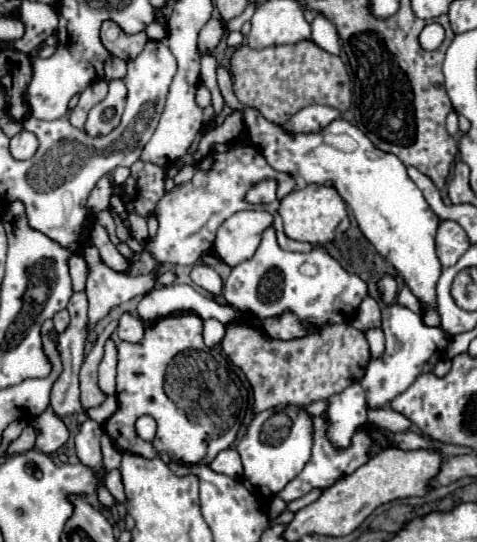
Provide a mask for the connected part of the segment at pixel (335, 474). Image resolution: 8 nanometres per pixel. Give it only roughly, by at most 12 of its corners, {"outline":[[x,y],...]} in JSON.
{"outline":[[313,417],[313,453],[277,497],[327,489],[373,457],[367,427],[349,449],[333,447],[329,421]]}

